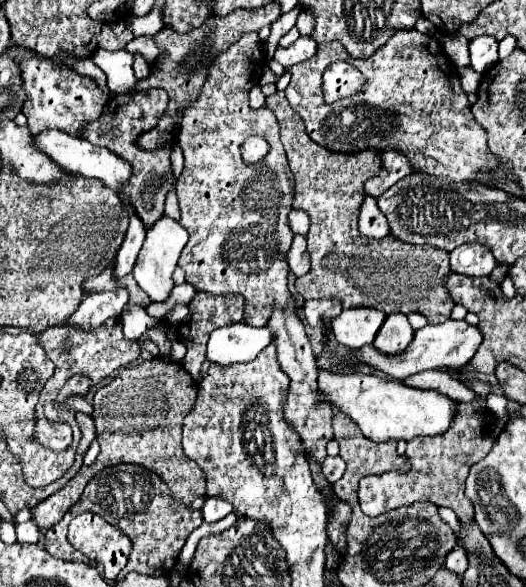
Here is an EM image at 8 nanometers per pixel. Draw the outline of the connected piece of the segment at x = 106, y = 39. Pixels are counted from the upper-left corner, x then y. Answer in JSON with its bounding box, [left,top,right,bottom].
[97,25,135,51]

